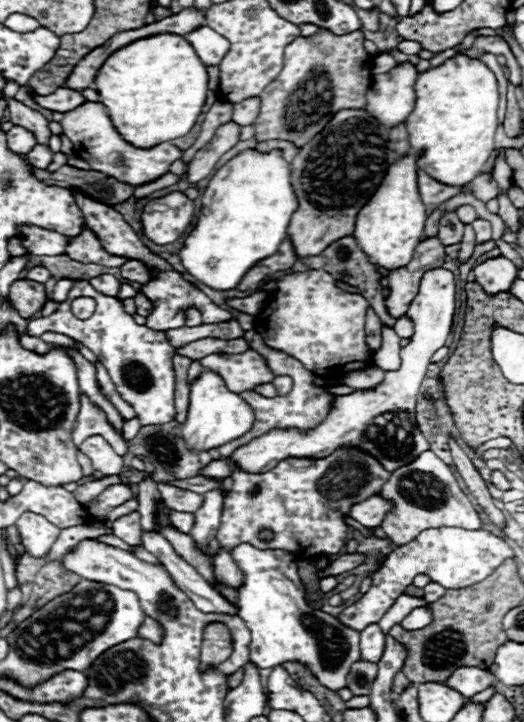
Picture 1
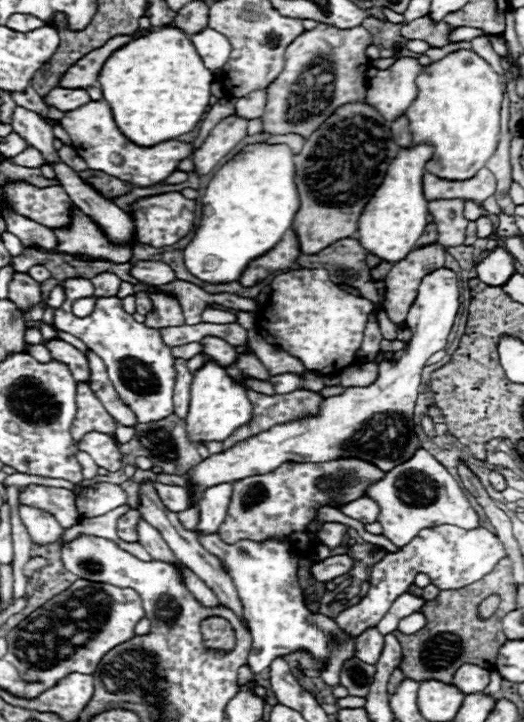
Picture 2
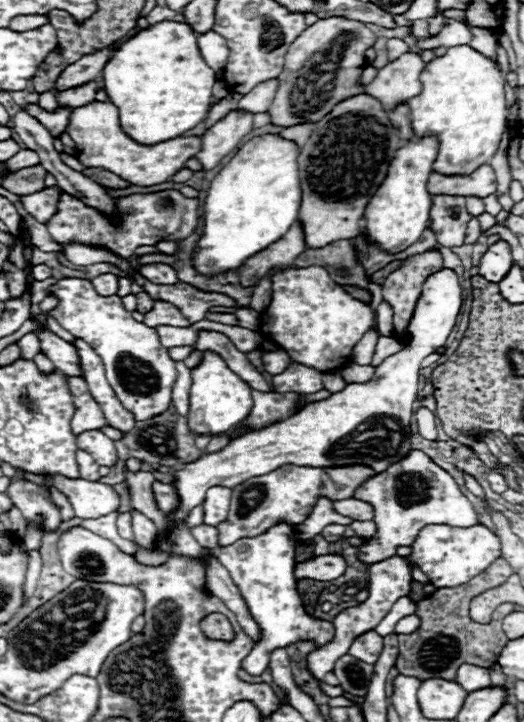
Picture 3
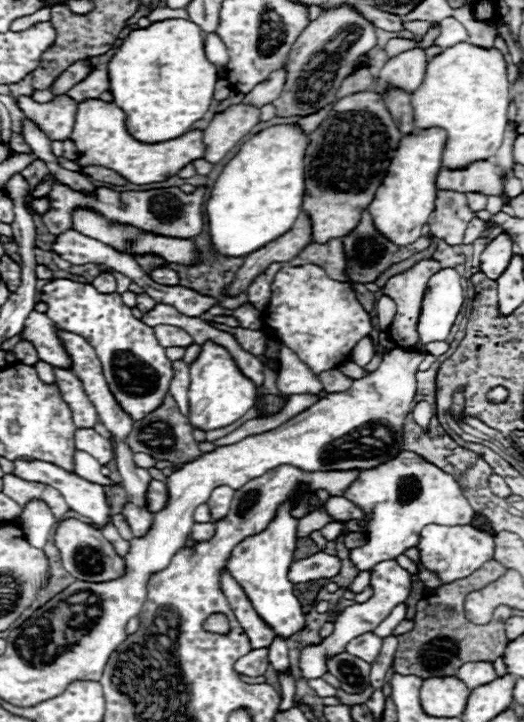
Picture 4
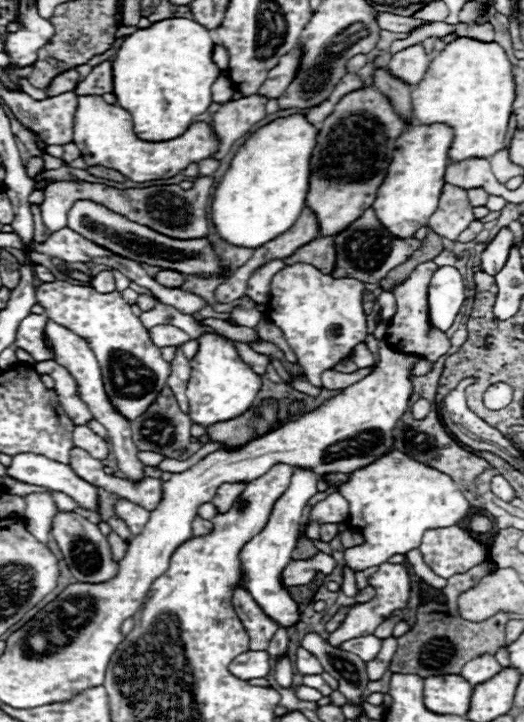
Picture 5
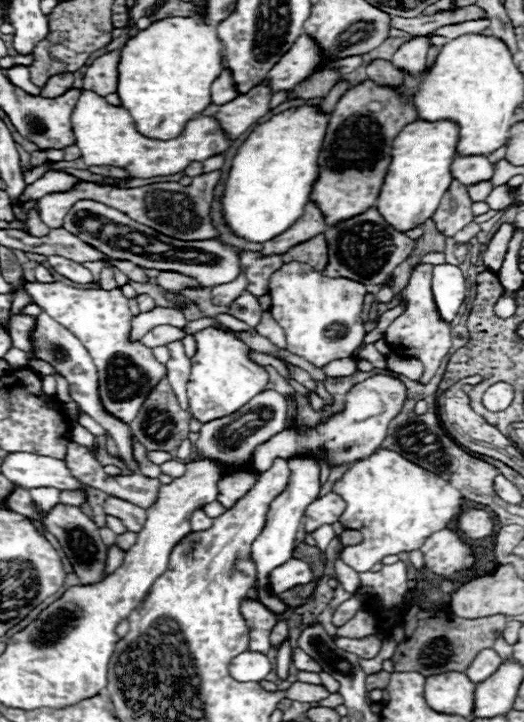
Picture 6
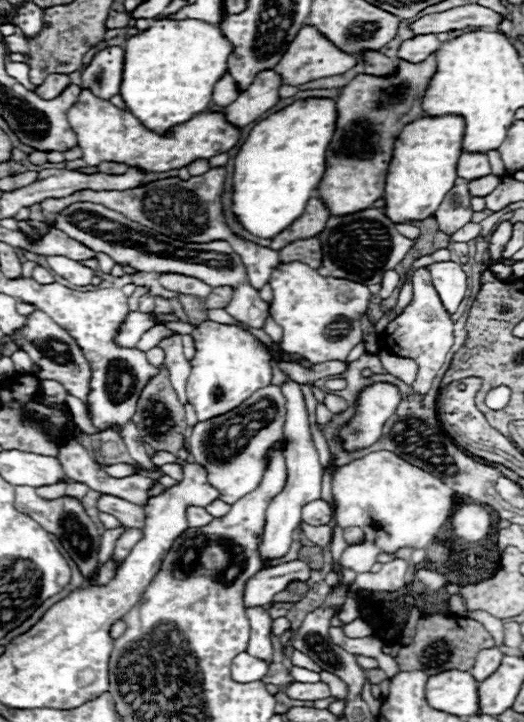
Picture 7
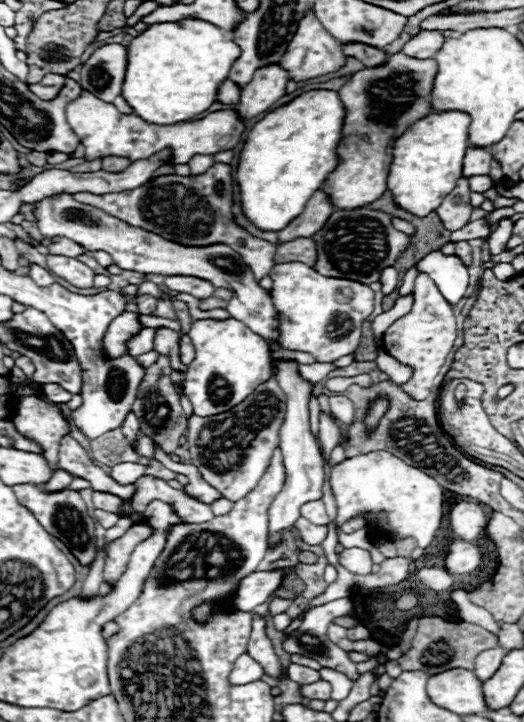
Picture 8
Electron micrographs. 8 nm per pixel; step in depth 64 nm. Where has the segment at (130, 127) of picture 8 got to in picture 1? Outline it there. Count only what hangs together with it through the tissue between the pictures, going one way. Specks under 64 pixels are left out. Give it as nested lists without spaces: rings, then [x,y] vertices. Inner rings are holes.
[[[86,102],[80,108],[74,108],[72,112],[66,112],[62,118],[62,130],[74,144],[76,154],[90,164],[90,170],[104,172],[108,176],[118,178],[120,182],[132,184],[132,186],[142,186],[148,182],[158,180],[160,176],[170,172],[170,164],[182,158],[182,150],[170,142],[162,142],[154,148],[136,148],[128,144],[118,130],[114,128],[108,110],[102,102]]]

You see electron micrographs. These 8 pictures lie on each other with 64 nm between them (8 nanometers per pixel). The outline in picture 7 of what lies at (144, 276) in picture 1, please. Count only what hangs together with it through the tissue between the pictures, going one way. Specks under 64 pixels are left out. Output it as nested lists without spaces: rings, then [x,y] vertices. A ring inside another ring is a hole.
[[[182,274],[160,276],[160,284],[168,290],[174,290],[180,294],[192,294],[192,296],[200,296],[200,298],[206,298],[212,292],[212,286],[208,286],[206,282],[192,278],[192,276],[182,276]]]

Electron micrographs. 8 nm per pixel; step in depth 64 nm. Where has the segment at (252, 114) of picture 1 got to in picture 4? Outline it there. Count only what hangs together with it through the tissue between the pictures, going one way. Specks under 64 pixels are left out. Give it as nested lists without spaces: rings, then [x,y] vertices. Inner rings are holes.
[[[282,66],[282,68],[276,70],[276,72],[272,72],[272,76],[270,76],[268,80],[264,80],[264,84],[256,86],[256,88],[244,98],[244,102],[256,104],[258,108],[262,108],[262,106],[274,102],[274,100],[282,94],[282,88],[284,88],[284,82],[286,82],[286,72],[284,72],[284,70],[286,70],[286,66]]]

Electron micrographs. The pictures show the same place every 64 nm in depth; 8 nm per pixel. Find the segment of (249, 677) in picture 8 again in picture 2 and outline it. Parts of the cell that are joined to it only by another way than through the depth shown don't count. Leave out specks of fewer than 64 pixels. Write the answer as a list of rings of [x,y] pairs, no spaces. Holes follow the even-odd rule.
[[[196,532],[200,544],[220,558],[230,572],[252,634],[252,650],[248,656],[248,668],[260,674],[270,666],[276,656],[286,656],[294,650],[306,648],[314,658],[330,660],[330,666],[320,674],[328,686],[340,684],[342,662],[354,656],[354,640],[346,640],[338,624],[322,614],[312,614],[302,602],[302,588],[298,586],[298,558],[288,540],[240,540],[236,544],[224,544],[218,534]]]

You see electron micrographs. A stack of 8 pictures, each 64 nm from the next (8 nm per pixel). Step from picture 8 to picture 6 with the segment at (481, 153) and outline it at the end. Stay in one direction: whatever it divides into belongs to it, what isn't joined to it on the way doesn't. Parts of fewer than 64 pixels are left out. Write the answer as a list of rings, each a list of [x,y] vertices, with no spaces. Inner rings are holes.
[[[456,156],[452,164],[452,176],[454,180],[460,180],[462,184],[478,184],[482,180],[492,178],[492,164],[486,156]]]

